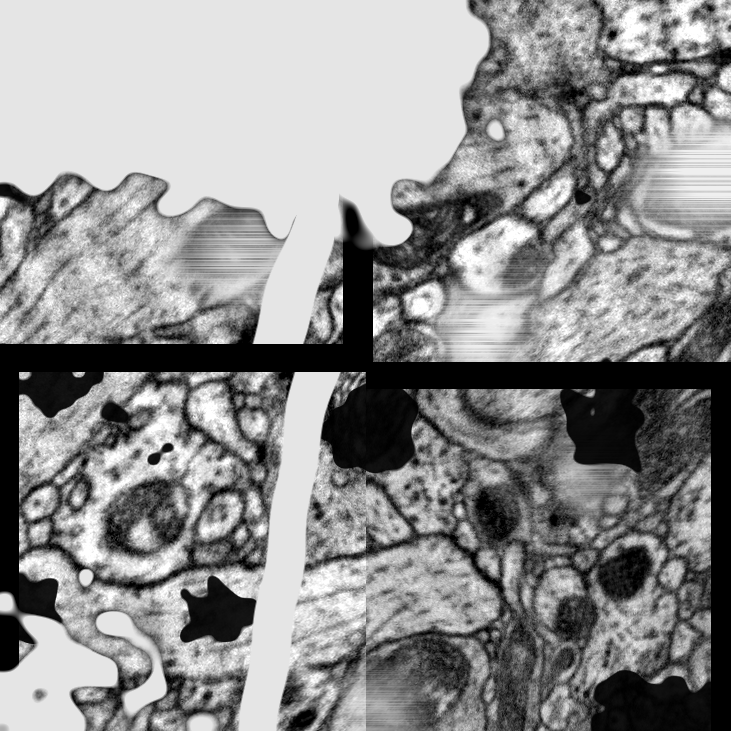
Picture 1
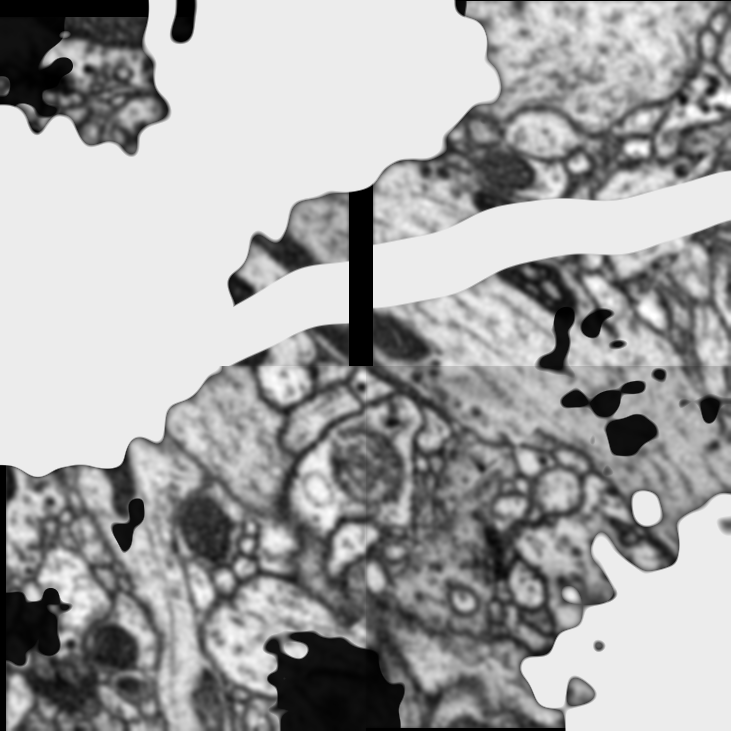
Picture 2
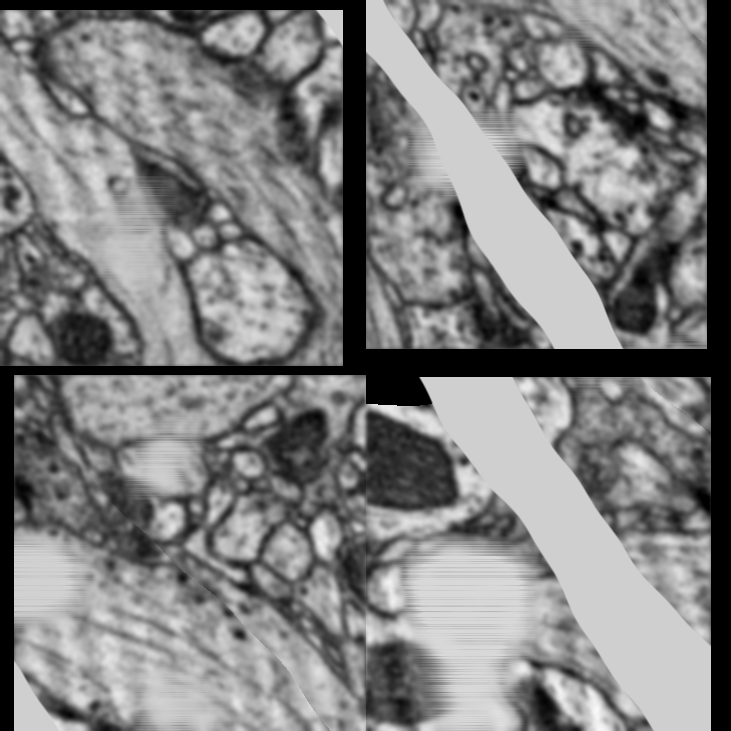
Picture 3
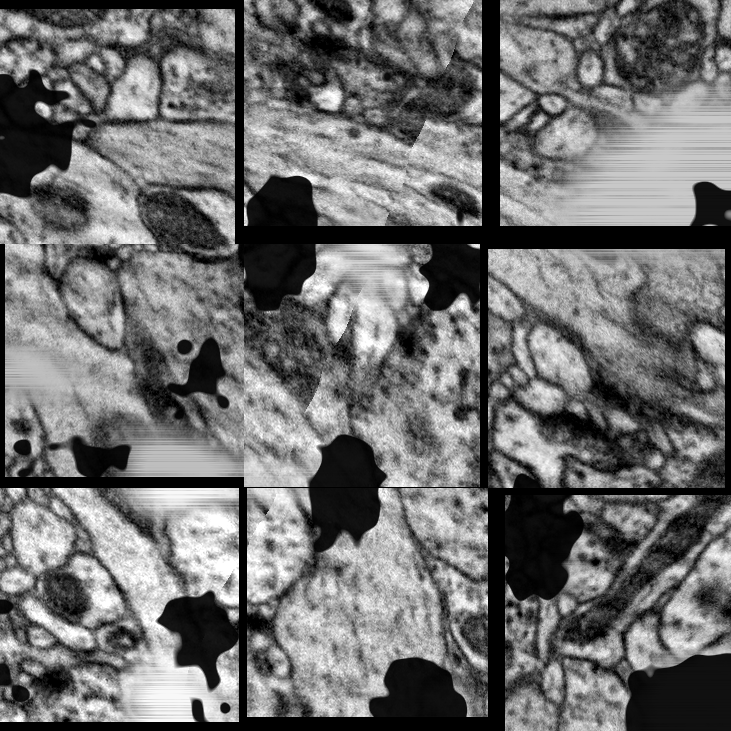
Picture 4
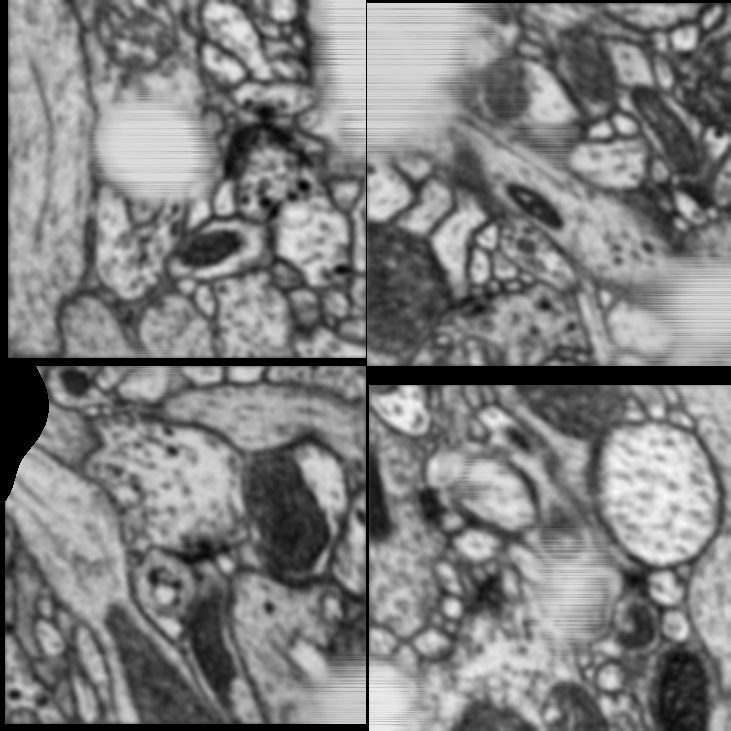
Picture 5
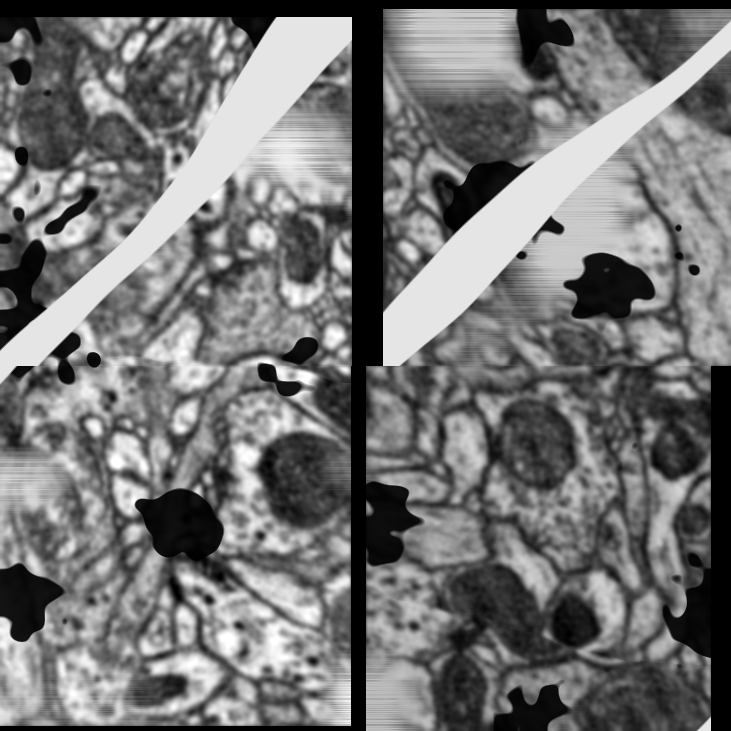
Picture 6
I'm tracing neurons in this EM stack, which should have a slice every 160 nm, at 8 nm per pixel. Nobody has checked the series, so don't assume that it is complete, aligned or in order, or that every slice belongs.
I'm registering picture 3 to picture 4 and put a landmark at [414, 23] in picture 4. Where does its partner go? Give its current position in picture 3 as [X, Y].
[88, 409]

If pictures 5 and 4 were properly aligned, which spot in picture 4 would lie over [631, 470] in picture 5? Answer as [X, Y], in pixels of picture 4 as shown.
[182, 549]

